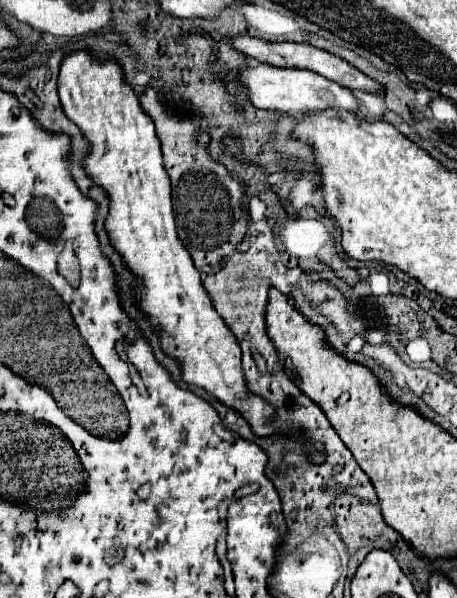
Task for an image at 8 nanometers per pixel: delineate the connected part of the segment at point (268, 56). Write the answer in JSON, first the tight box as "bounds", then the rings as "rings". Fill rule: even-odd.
{"bounds":[233,36,385,94],"rings":[[[239,36],[235,38],[233,44],[237,50],[241,50],[245,56],[251,56],[263,64],[271,64],[277,68],[307,68],[311,72],[317,72],[329,80],[335,80],[337,84],[343,84],[349,90],[359,90],[359,92],[367,92],[367,94],[377,94],[377,92],[385,92],[385,86],[371,80],[369,76],[365,76],[363,72],[359,72],[355,66],[347,64],[343,58],[333,56],[325,50],[319,50],[315,46],[309,44],[295,44],[295,42],[265,42],[259,38],[251,38],[251,36]]]}

